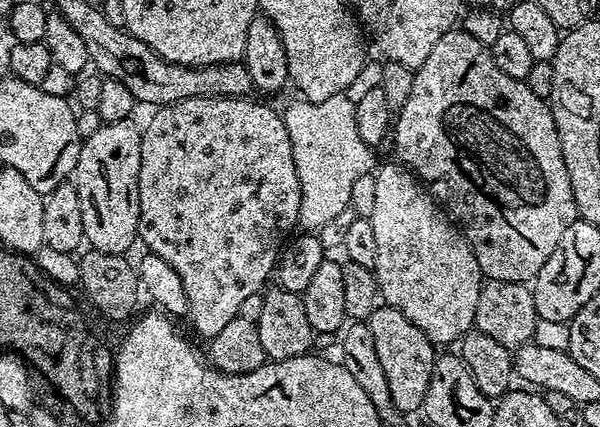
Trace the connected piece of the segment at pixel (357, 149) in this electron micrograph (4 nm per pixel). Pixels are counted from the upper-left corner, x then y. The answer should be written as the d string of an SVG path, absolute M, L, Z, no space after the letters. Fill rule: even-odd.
M344 93L329 100L298 100L282 111L283 123L293 148L293 164L297 164L297 180L301 184L299 226L307 232L322 231L322 226L339 218L352 205L352 185L360 176L376 169L376 151L357 132L355 104Z

